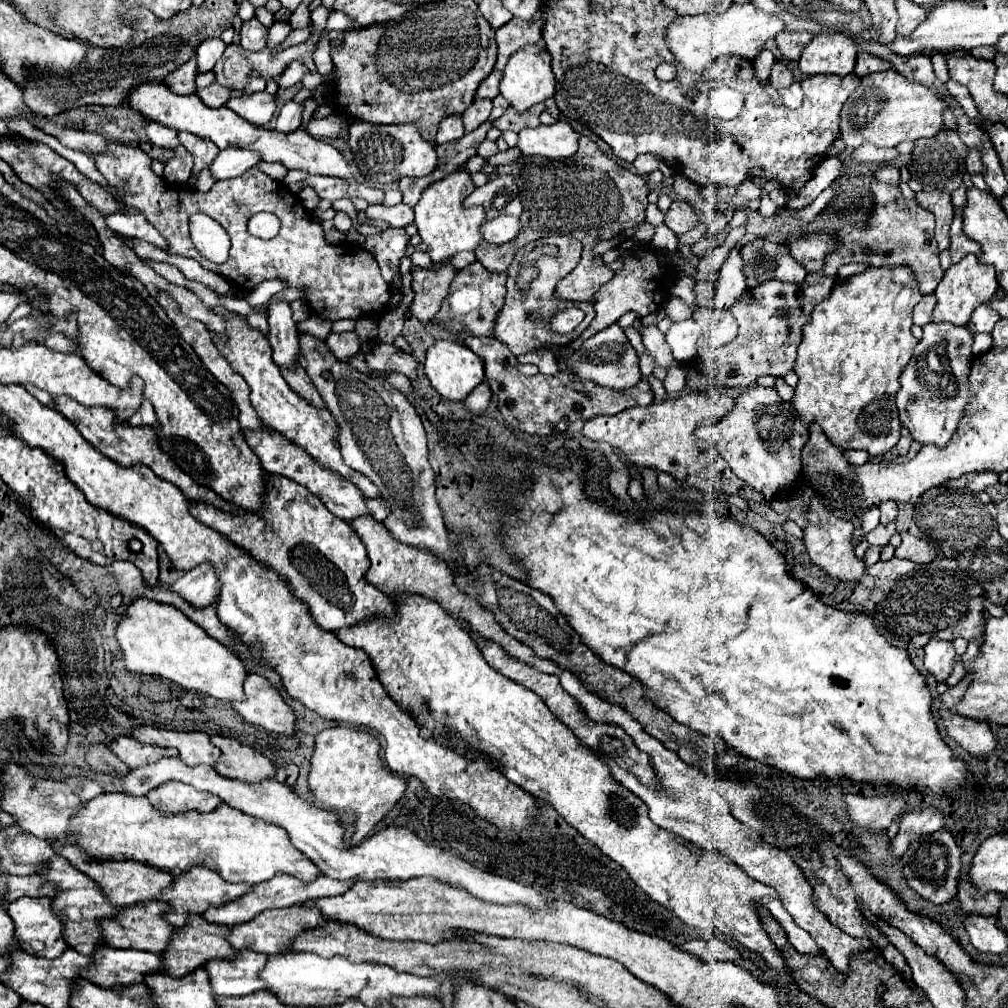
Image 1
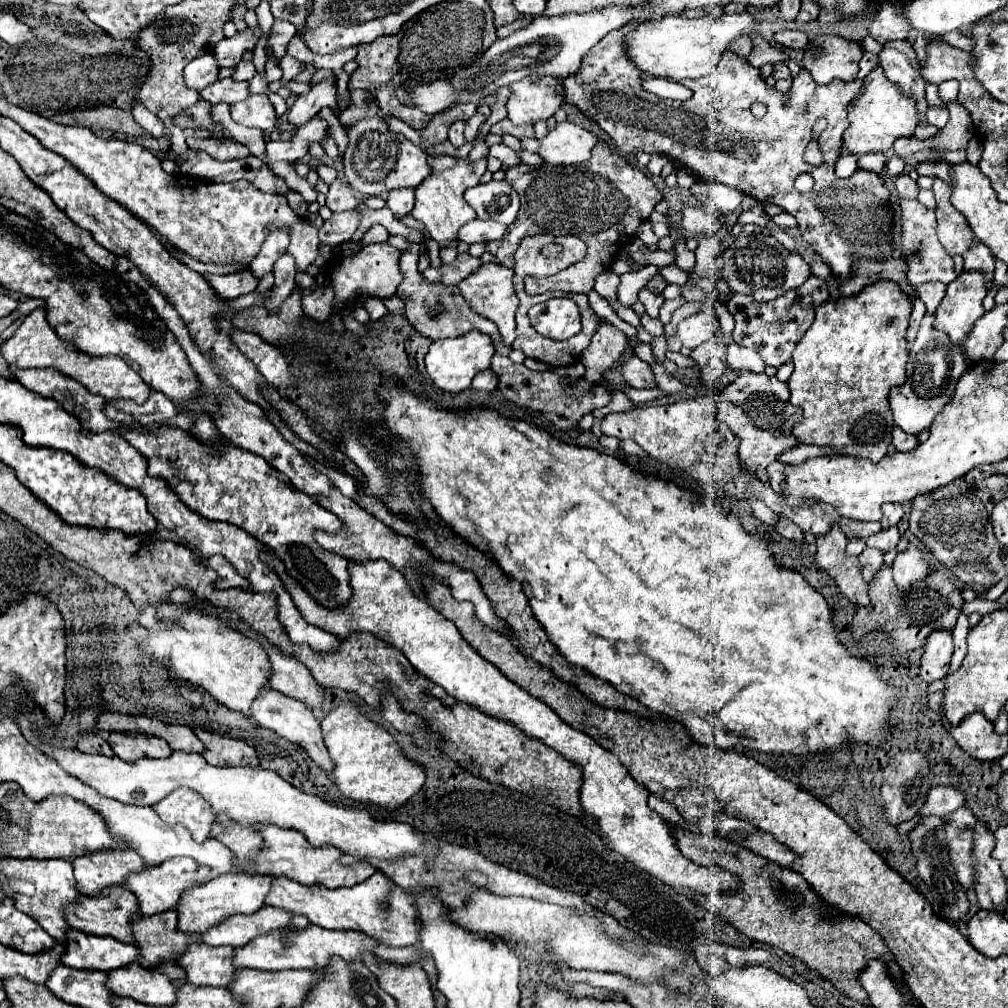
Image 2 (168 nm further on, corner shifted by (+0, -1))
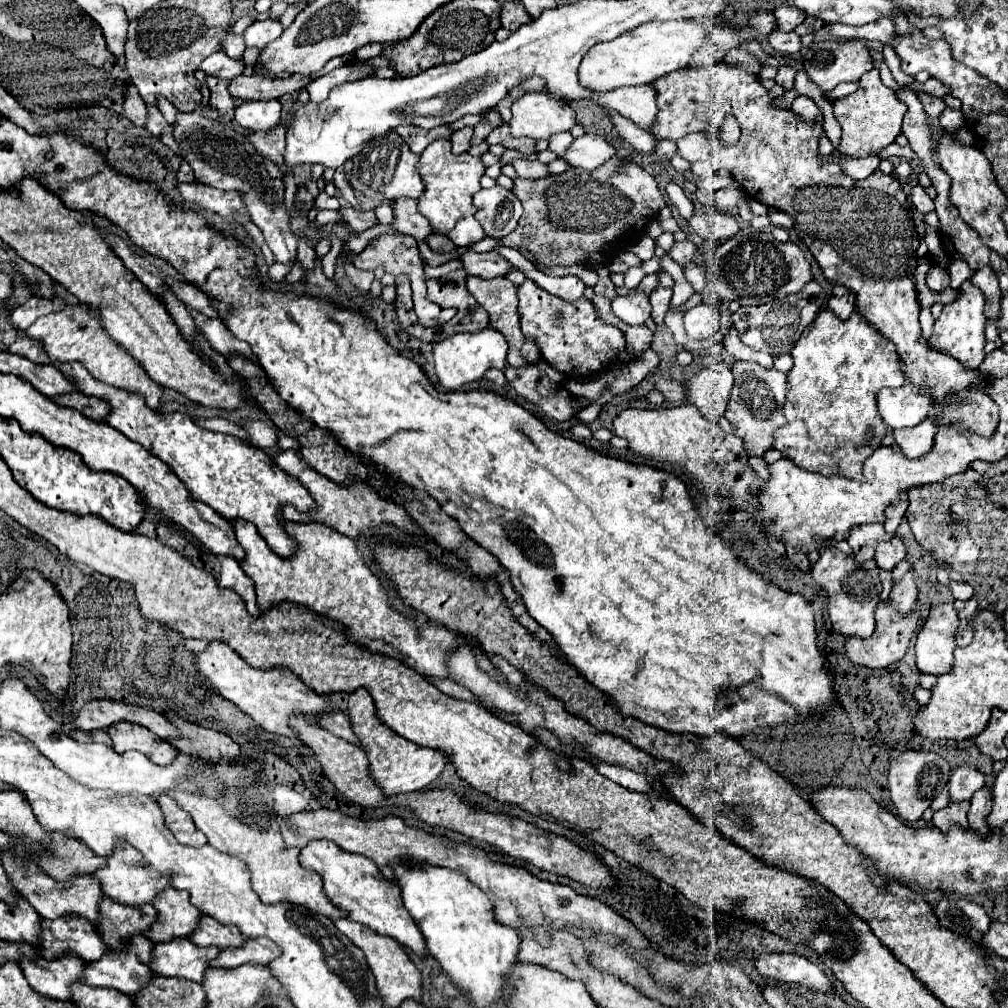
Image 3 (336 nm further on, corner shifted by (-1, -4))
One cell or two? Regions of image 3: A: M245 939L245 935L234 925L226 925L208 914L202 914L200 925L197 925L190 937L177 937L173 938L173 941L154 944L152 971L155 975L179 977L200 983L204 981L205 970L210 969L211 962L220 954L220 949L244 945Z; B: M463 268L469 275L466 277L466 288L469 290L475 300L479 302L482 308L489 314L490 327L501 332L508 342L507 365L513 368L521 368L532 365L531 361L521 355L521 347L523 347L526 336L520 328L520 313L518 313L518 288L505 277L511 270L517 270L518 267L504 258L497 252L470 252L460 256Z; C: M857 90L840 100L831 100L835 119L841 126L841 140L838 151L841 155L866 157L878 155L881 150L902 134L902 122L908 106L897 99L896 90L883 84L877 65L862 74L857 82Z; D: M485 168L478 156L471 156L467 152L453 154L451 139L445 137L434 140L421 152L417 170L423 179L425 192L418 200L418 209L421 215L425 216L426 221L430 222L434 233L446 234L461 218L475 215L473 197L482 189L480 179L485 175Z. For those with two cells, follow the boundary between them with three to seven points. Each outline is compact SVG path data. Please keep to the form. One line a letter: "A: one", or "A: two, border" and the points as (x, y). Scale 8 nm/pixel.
A: two, border (189, 939), (197, 945), (214, 945), (219, 949)
B: two, border (469, 276), (490, 278), (501, 275), (504, 277)
C: one
D: one

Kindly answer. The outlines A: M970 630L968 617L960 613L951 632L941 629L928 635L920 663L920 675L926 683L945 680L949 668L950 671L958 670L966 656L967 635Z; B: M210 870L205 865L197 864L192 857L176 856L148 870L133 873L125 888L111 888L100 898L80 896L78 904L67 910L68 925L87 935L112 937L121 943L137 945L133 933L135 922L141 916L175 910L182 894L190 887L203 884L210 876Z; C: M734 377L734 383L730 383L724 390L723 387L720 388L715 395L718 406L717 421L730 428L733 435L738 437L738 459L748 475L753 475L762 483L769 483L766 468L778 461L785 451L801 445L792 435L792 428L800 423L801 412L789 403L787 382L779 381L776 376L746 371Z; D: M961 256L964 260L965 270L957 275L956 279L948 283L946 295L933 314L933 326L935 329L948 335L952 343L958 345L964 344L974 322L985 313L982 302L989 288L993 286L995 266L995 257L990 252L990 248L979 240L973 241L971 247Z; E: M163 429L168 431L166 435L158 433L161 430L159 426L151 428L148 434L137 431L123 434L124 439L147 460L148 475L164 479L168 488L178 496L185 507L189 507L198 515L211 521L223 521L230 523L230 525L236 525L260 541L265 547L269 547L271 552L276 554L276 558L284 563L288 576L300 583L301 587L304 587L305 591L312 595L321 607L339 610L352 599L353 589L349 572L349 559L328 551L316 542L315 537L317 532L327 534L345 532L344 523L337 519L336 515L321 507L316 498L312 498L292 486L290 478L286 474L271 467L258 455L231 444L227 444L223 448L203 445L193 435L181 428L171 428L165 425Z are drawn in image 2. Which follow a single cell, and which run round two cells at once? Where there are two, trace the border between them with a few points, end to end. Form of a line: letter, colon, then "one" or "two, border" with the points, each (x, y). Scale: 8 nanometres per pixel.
A: two, border (951, 632), (953, 650), (949, 667)
B: two, border (126, 888), (135, 895), (141, 915)
C: one
D: two, border (965, 270), (974, 269), (981, 271), (989, 287)
E: one

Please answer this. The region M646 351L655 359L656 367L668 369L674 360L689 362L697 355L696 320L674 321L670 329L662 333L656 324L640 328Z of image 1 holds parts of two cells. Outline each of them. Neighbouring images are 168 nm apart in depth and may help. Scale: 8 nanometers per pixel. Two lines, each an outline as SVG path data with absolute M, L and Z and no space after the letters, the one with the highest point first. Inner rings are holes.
M693 318L674 321L670 329L665 332L665 338L675 360L689 362L697 355L698 332L696 332L696 320Z
M650 324L640 328L640 335L646 351L655 359L656 367L668 369L675 358L666 342L665 333L662 333L656 324Z

